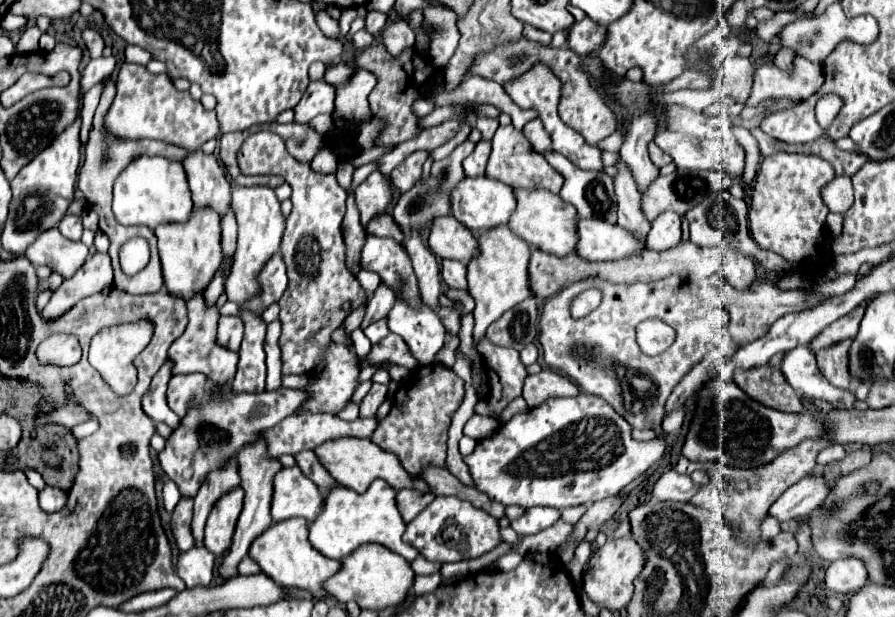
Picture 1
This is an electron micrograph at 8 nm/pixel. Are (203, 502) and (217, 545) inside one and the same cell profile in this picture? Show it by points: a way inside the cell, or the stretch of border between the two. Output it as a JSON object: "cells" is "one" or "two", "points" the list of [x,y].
{"cells":"two","points":[[203,547],[205,525],[208,521],[209,513],[212,513],[213,505],[216,505],[216,502],[220,500],[220,498],[222,497]]}

